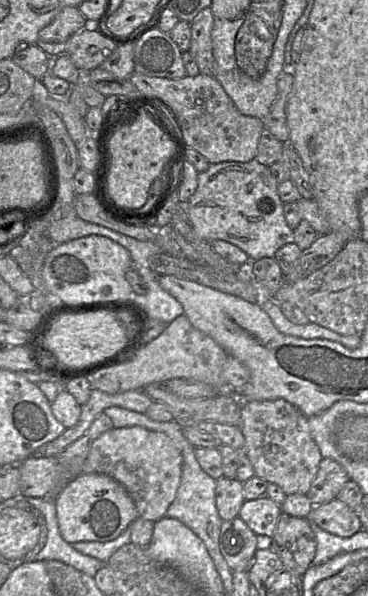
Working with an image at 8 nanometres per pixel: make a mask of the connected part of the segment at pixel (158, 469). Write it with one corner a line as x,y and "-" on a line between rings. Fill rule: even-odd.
141,426
109,429
93,441
83,473
108,475
121,484
135,503
139,517
156,522
166,517
182,474
182,453
162,432

